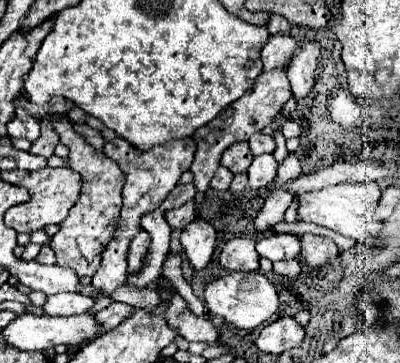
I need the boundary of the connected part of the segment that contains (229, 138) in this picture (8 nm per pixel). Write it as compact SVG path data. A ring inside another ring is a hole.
M286 68L280 70L272 70L272 72L262 72L254 86L250 90L244 92L242 98L238 98L234 104L230 104L218 118L214 118L212 122L204 124L202 128L198 128L194 132L194 142L198 146L196 150L196 158L192 162L192 174L194 174L194 186L198 192L206 192L210 188L210 180L214 178L216 168L220 166L220 158L222 152L232 146L234 142L240 140L248 140L254 132L260 132L264 126L270 124L270 120L282 110L284 102L290 98L290 82L286 78Z

